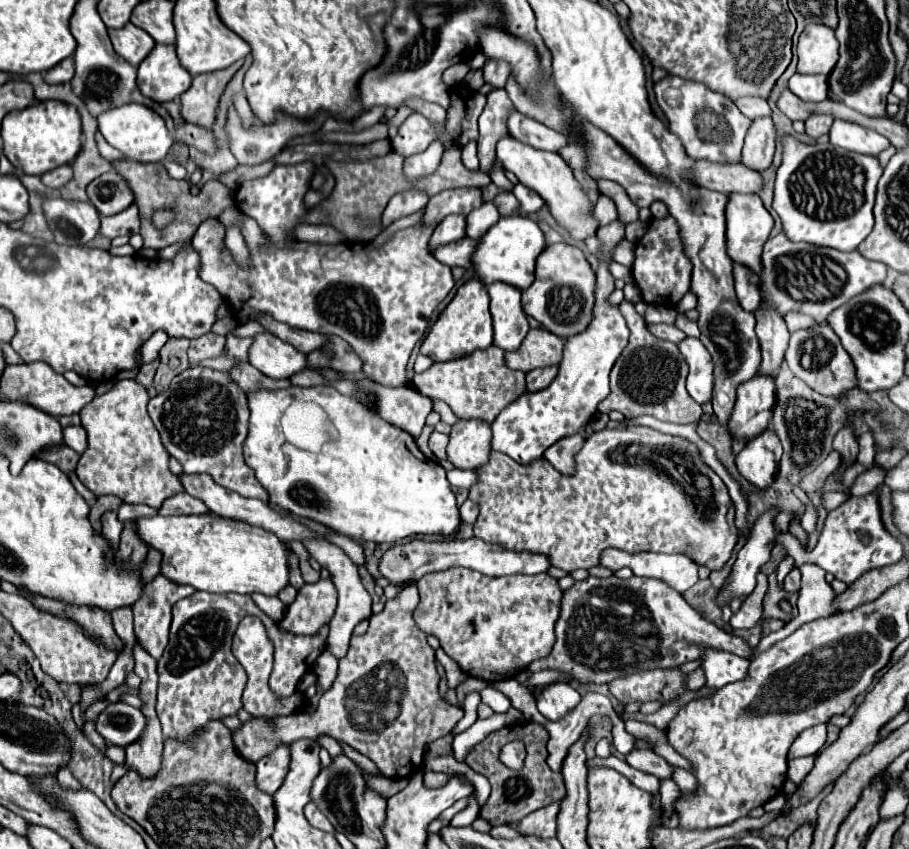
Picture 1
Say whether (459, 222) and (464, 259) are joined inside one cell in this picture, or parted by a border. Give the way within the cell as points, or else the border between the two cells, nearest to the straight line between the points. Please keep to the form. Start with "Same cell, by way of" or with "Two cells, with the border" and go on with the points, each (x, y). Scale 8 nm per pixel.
Two cells, with the border (432, 253), (434, 252), (434, 249), (437, 249), (440, 245), (444, 246), (445, 244), (459, 241), (460, 239), (463, 239), (467, 236)

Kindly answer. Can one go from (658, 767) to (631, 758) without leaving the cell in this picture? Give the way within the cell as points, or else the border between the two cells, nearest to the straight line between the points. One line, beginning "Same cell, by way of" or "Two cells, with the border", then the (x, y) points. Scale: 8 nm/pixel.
Same cell, by way of (645, 763)

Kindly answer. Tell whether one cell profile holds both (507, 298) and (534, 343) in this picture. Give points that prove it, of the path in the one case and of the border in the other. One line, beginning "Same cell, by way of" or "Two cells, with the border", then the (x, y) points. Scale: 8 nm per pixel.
Two cells, with the border (505, 352), (517, 351), (520, 348), (522, 341), (524, 341), (526, 335), (529, 333), (529, 330), (531, 329)

